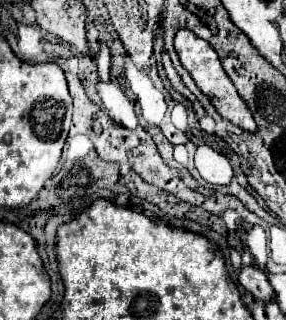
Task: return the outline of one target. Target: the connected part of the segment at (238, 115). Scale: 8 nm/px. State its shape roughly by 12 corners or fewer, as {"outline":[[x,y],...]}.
{"outline":[[189,29],[175,33],[181,65],[223,119],[255,131],[251,111],[215,49]]}

